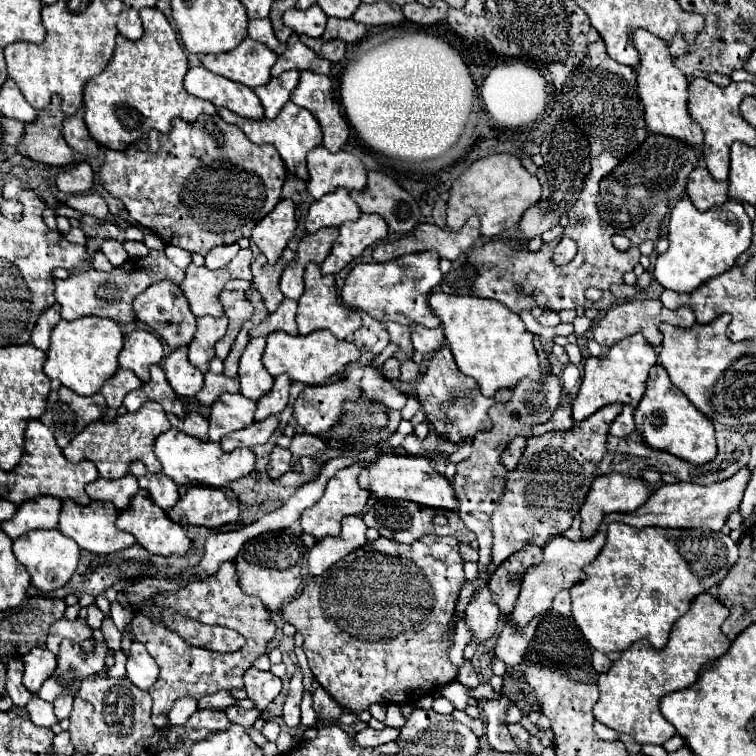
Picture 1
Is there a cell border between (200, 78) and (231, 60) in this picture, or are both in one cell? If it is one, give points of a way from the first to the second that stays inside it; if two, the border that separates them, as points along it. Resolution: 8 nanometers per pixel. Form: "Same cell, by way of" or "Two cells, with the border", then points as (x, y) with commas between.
Two cells, with the border (201, 64), (213, 74), (222, 75), (226, 79), (242, 83), (242, 85), (246, 85), (246, 87), (254, 90)

